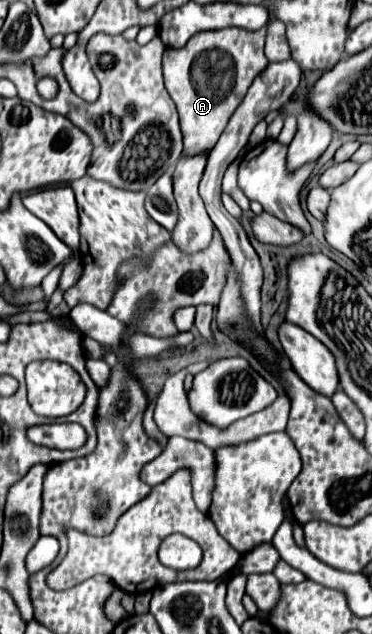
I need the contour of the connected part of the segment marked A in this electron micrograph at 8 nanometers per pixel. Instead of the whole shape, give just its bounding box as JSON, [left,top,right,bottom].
[163,27,269,153]

